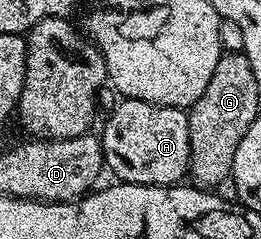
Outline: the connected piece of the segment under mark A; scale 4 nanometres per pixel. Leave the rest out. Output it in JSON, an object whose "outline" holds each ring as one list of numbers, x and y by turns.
{"outline":[[120,100,120,105,107,117,103,125,103,159,112,178,129,185,178,185,188,176,191,167,189,119,181,109,168,105,154,105,148,101]]}

